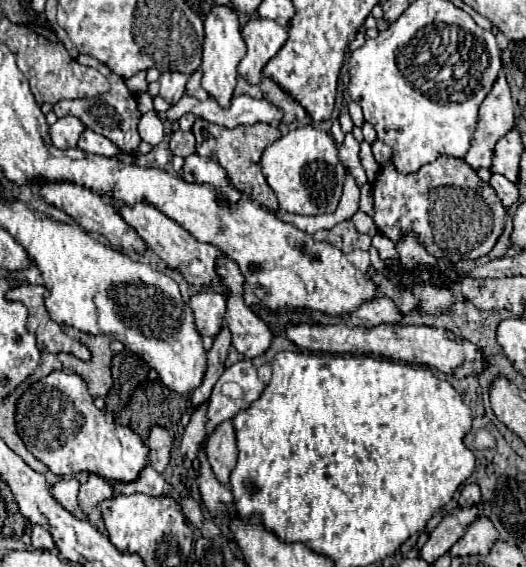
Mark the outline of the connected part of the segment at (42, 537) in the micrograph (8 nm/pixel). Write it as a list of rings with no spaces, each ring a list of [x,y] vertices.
[[[33,526],[31,542],[33,542],[33,546],[39,548],[39,550],[53,550],[53,548],[55,548],[55,542],[53,542],[51,534],[49,534],[43,526]]]

